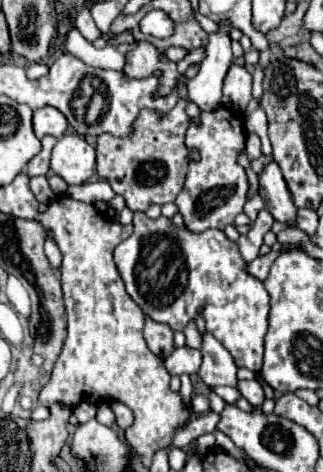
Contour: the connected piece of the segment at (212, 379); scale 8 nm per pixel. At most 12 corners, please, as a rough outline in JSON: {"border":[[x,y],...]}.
{"border":[[205,334],[199,376],[207,386],[237,386],[237,364]]}

